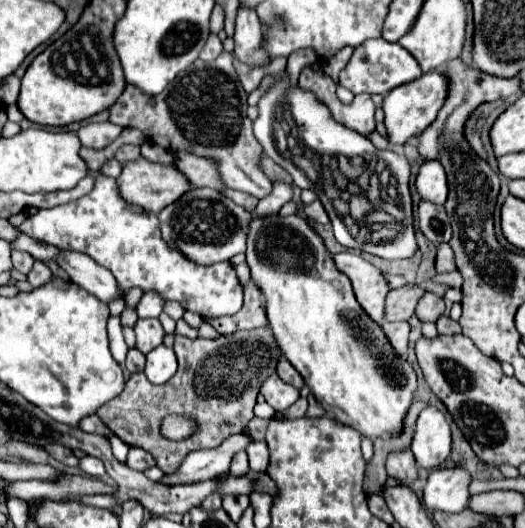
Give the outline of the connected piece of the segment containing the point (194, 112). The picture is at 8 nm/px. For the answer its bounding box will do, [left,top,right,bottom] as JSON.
[108,51,272,199]

